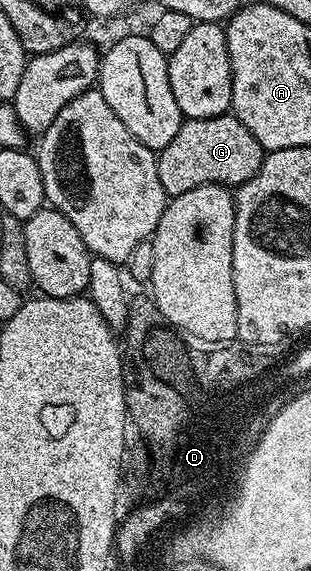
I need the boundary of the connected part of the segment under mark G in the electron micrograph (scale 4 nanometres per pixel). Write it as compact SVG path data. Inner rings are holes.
M233 114L216 118L183 119L180 130L176 130L176 138L172 138L172 142L168 142L168 146L164 146L157 153L160 186L164 186L166 195L170 198L205 184L237 186L248 182L248 178L252 178L256 170L260 170L263 155L264 149L260 146L260 142L256 142L252 130L248 130L248 126L244 126L244 122L240 122Z

